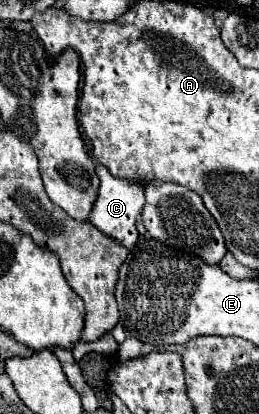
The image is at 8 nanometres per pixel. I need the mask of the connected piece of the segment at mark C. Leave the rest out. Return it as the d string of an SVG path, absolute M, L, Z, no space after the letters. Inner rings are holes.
M96 165L96 173L100 179L100 189L98 189L98 197L94 201L94 207L90 211L88 221L94 223L94 227L98 231L102 231L106 237L118 241L122 247L134 249L134 245L138 241L138 231L136 231L134 223L144 207L144 187L136 181L130 181L130 179L112 177L110 171L104 169L102 165Z

